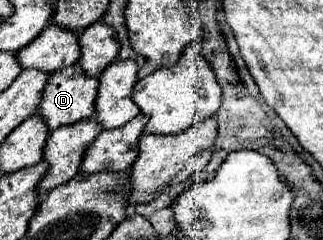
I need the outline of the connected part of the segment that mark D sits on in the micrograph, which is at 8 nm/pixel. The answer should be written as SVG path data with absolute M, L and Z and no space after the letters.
M71 65L67 69L53 73L47 79L45 89L41 93L41 103L39 103L37 113L51 131L57 127L63 127L63 125L73 125L73 123L89 119L95 113L95 107L93 107L95 95L97 95L97 79L85 77L79 65Z

